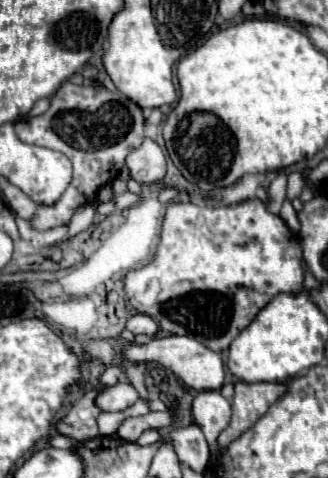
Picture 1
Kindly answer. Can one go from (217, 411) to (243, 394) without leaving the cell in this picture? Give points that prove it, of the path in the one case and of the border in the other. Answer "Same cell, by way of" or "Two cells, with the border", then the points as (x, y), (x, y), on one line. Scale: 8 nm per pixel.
Two cells, with the border (219, 457), (218, 437), (230, 424), (232, 414), (231, 402)

